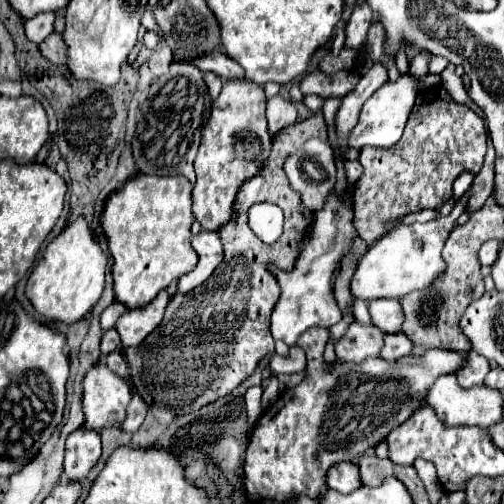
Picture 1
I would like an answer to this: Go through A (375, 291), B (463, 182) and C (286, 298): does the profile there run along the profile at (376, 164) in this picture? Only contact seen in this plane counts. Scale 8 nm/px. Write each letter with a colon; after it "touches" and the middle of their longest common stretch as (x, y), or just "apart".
A: touches (381, 235)
B: touches (456, 179)
C: touches (357, 229)

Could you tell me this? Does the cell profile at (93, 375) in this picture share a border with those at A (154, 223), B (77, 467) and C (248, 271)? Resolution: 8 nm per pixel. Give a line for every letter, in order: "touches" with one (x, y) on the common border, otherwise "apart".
A: apart
B: touches (91, 429)
C: touches (130, 384)

